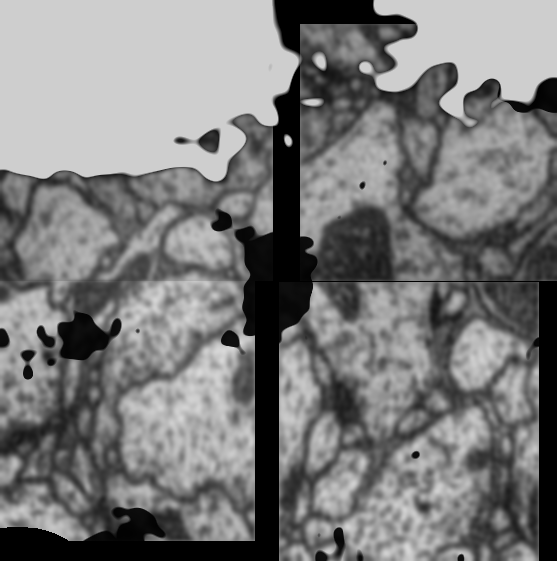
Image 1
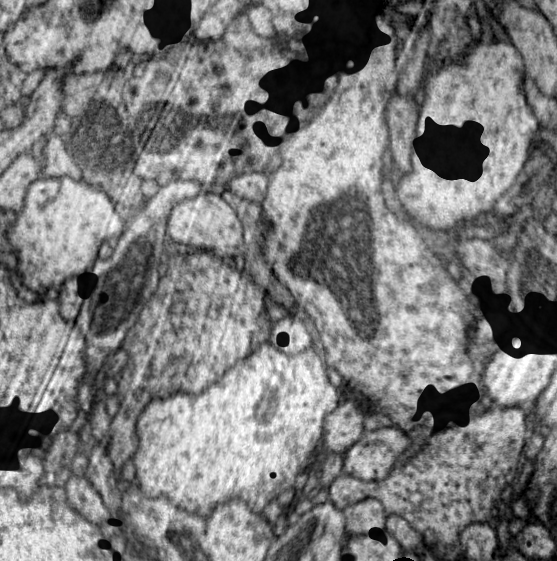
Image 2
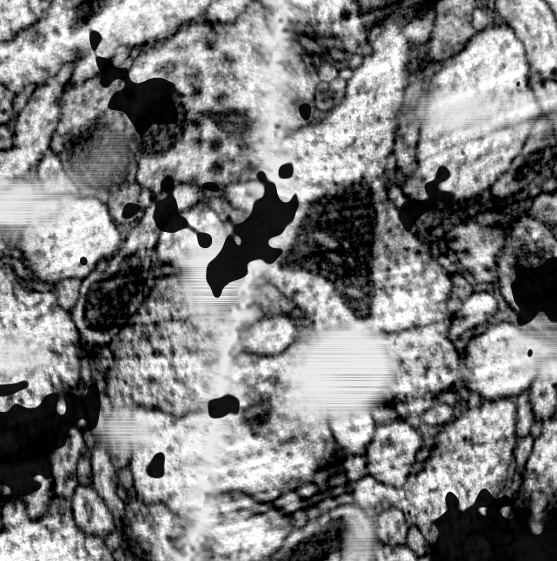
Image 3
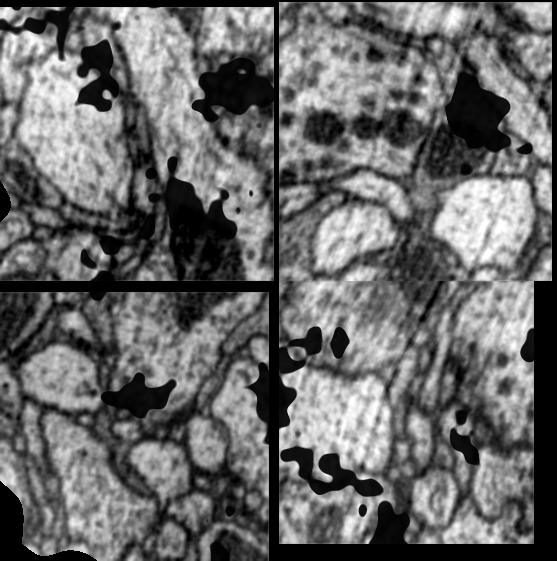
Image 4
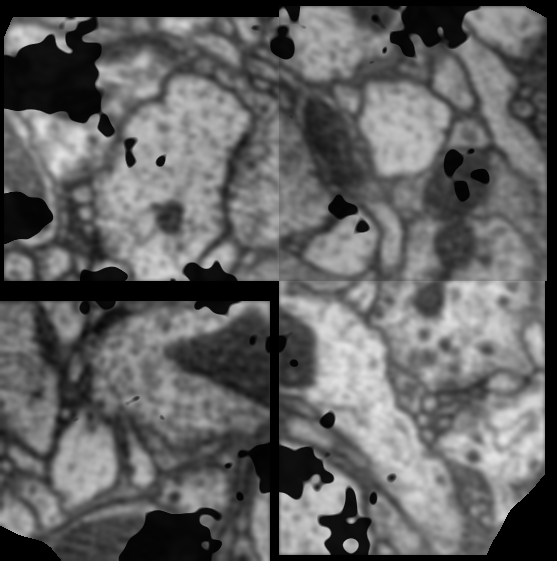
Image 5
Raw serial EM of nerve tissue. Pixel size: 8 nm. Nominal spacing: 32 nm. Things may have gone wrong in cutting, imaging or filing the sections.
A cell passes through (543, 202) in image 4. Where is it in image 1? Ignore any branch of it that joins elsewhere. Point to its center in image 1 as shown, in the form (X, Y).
(14, 192)

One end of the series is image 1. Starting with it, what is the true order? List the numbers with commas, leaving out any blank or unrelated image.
1, 2, 3, 5, 4

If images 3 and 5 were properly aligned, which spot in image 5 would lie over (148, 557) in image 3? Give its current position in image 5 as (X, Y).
(108, 56)

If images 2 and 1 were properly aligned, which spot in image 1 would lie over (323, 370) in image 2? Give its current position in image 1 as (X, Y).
(312, 360)

